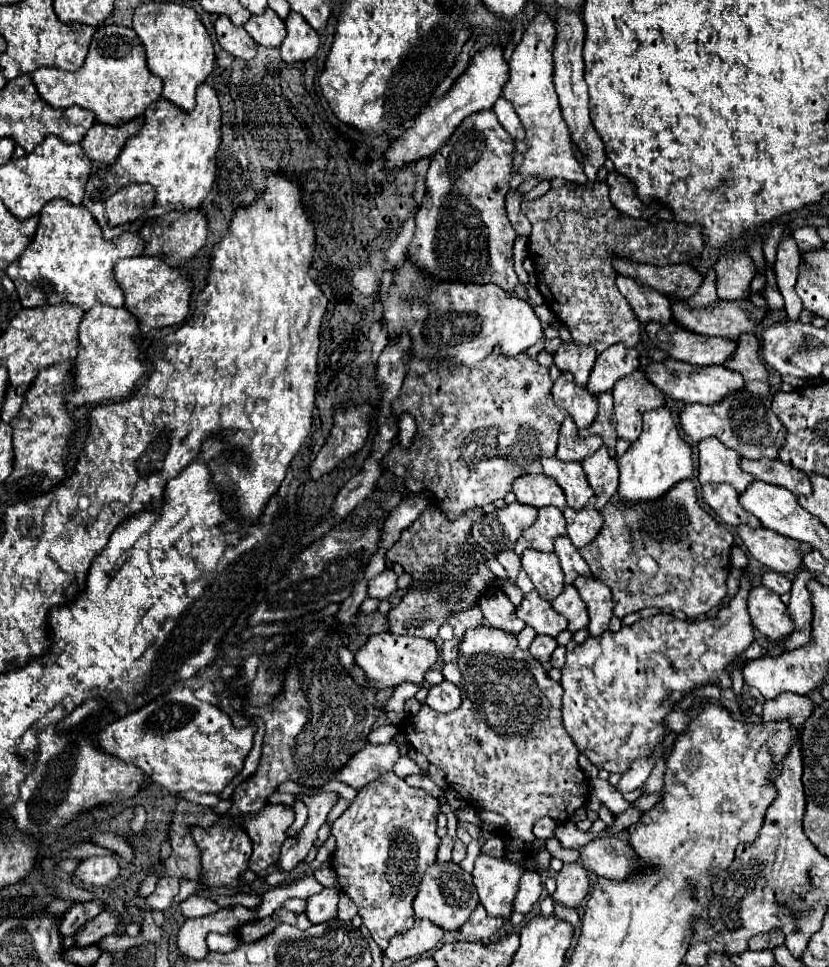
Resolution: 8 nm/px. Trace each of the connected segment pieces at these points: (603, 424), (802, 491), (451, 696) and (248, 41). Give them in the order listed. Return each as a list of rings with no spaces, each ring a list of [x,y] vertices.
[[[600,394],[598,396],[598,418],[594,420],[594,424],[586,430],[580,430],[580,436],[600,436],[604,440],[604,444],[608,446],[608,452],[612,458],[616,458],[614,454],[614,446],[616,446],[616,418],[614,418],[614,406],[612,406],[612,394]]]
[[[766,458],[742,460],[742,470],[750,472],[756,480],[784,486],[784,488],[792,490],[794,496],[806,496],[812,492],[810,478],[806,474],[802,474],[800,470],[786,466],[780,460],[766,460]]]
[[[444,680],[444,682],[436,684],[436,686],[430,686],[428,696],[426,696],[426,704],[430,704],[436,712],[456,710],[462,704],[460,690],[452,682]]]
[[[220,16],[214,22],[214,28],[216,28],[216,36],[218,36],[220,46],[228,54],[232,54],[236,58],[242,58],[242,60],[252,60],[254,58],[256,42],[250,38],[250,34],[244,28],[234,26],[228,16]]]

